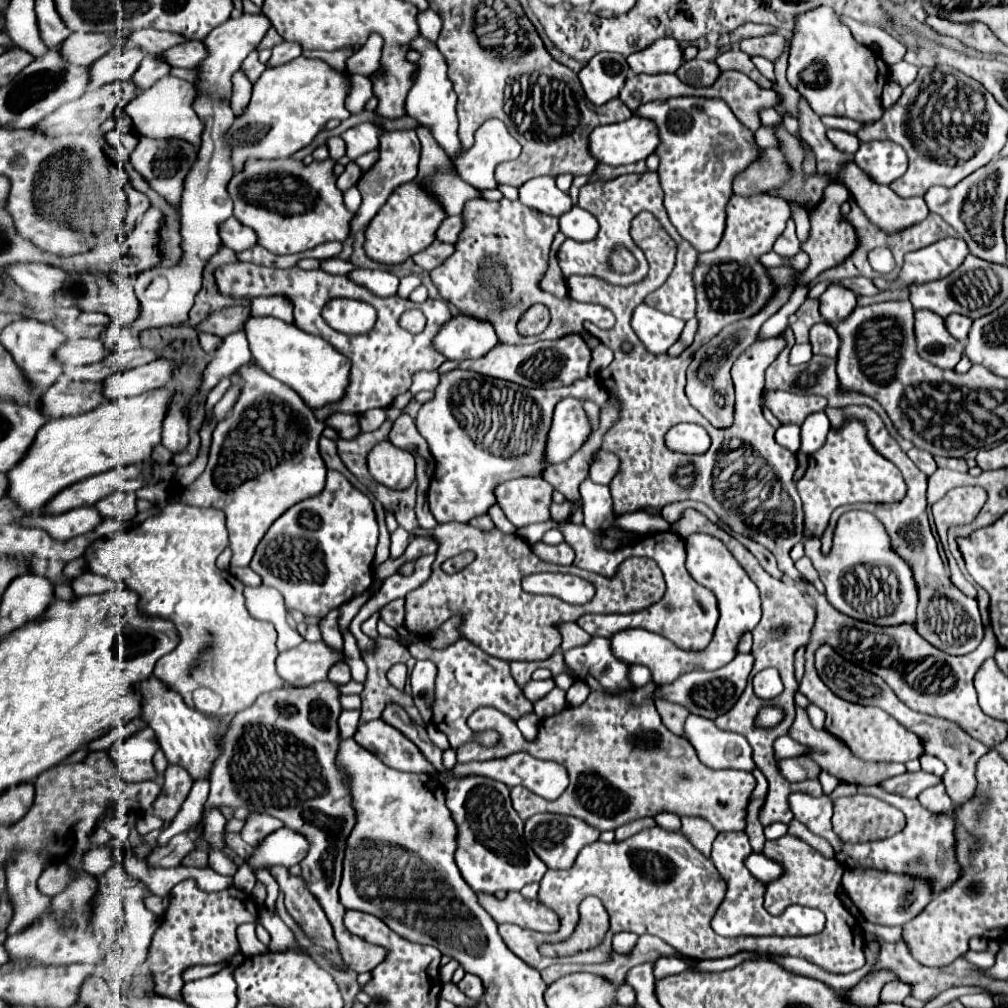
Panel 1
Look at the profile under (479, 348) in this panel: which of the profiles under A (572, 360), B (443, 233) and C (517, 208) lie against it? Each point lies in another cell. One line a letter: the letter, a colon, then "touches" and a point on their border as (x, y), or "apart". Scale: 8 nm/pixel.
A: touches (479, 357)
B: apart
C: touches (484, 319)

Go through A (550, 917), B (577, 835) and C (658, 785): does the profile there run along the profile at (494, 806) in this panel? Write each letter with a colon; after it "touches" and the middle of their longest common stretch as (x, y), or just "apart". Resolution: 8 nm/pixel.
A: touches (486, 891)
B: touches (532, 848)
C: touches (513, 807)

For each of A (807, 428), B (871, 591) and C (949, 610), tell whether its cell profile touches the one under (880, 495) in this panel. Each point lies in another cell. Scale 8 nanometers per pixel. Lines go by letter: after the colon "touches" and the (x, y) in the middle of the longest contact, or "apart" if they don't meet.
A: touches (820, 447)
B: touches (812, 537)
C: touches (880, 455)

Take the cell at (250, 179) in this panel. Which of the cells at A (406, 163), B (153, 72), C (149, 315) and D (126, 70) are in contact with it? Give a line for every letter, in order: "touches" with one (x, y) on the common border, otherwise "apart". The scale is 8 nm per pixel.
A: touches (349, 223)
B: apart
C: touches (230, 195)
D: apart

